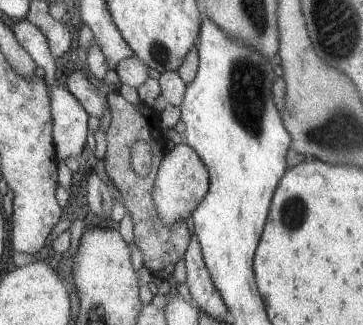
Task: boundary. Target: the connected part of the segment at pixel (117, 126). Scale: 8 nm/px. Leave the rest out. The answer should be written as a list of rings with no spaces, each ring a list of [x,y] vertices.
[[[118,91],[107,93],[106,103],[111,115],[109,125],[104,132],[106,151],[103,157],[103,168],[107,179],[115,187],[121,197],[122,204],[131,217],[133,226],[133,242],[142,255],[143,266],[149,269],[154,277],[165,280],[172,273],[175,263],[183,257],[189,243],[189,233],[184,221],[177,221],[171,225],[163,225],[151,197],[152,188],[149,181],[139,181],[139,175],[131,169],[129,153],[135,141],[149,143],[153,151],[151,165],[157,165],[163,157],[165,138],[159,127],[159,113],[148,108],[145,104],[130,104]]]

